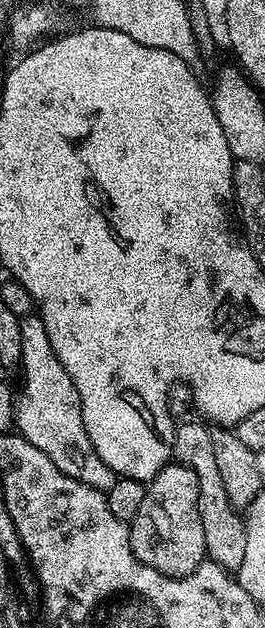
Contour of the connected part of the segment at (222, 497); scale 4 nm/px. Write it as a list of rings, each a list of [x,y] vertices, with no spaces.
[[[201,420],[198,421],[186,421],[183,425],[181,422],[175,428],[172,457],[177,464],[196,471],[196,483],[200,483],[198,510],[200,523],[204,526],[204,547],[207,558],[220,567],[237,571],[240,563],[244,563],[246,522],[243,514],[234,509],[232,503],[228,503],[228,491],[224,491],[224,479],[220,479],[220,471],[216,468],[216,451],[212,451],[210,429]]]

